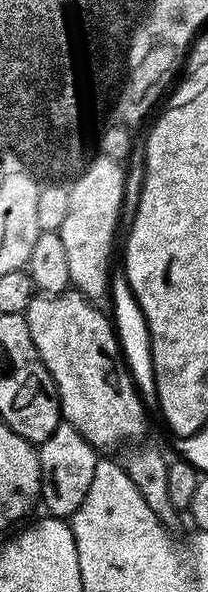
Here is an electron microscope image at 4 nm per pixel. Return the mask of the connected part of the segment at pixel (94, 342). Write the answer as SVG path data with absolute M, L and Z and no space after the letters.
M70 289L58 295L38 294L26 309L24 317L31 329L31 341L35 341L35 349L39 349L39 357L43 365L47 365L57 386L62 420L74 426L98 452L113 453L116 447L129 442L132 444L137 441L132 439L144 433L147 407L122 358L114 324L110 316L105 316L97 306L94 300L82 295L80 291Z

